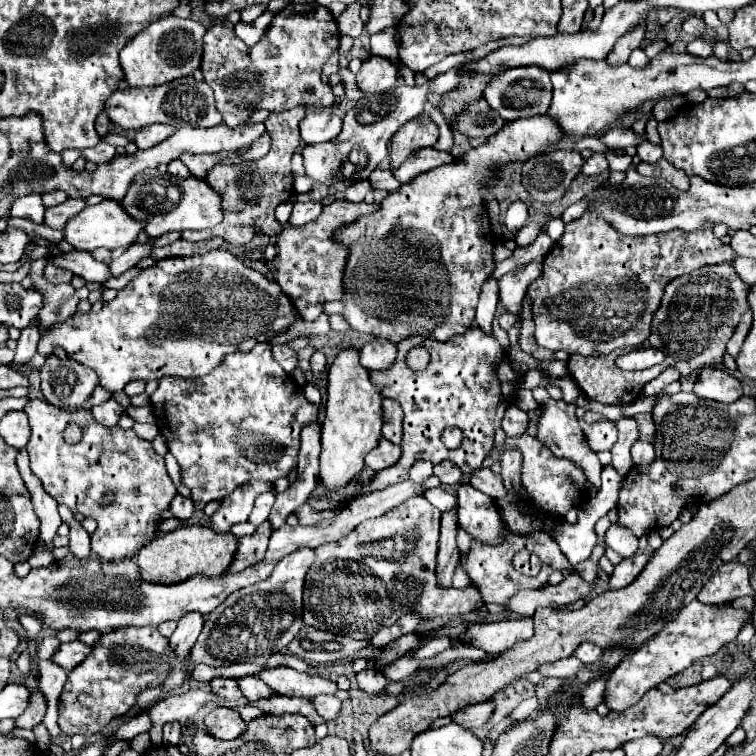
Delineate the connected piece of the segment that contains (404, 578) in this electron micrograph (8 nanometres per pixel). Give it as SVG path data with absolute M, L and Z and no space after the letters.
M414 496L404 504L392 508L384 516L364 520L344 540L328 542L316 548L316 560L306 576L304 586L304 624L318 630L328 630L338 636L354 640L370 640L384 626L396 624L406 612L416 612L420 620L452 618L472 612L484 602L474 586L444 588L436 580L436 554L440 538L440 510L432 506L424 496Z

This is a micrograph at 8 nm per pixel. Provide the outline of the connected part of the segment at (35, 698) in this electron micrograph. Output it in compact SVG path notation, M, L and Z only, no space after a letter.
M32 692L32 704L28 704L26 712L16 718L16 728L28 728L32 730L34 726L38 726L42 722L46 714L46 698L42 692Z

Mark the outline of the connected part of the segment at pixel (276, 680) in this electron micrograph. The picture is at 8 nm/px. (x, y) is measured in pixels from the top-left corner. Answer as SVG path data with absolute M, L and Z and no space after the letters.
M278 666L278 668L268 668L256 674L262 682L266 682L272 690L284 696L302 696L302 698L312 698L318 694L334 694L336 684L332 680L320 678L320 676L308 676L302 672L296 672L294 668L288 666Z

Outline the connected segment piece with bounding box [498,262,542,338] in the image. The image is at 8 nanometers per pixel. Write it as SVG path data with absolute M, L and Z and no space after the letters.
M528 264L522 266L518 270L512 270L508 274L504 274L498 280L498 300L500 304L506 308L506 312L516 316L516 324L512 326L512 336L518 338L520 334L520 326L522 326L522 300L524 300L524 292L528 288L528 284L532 280L536 280L536 276L540 276L540 264Z

